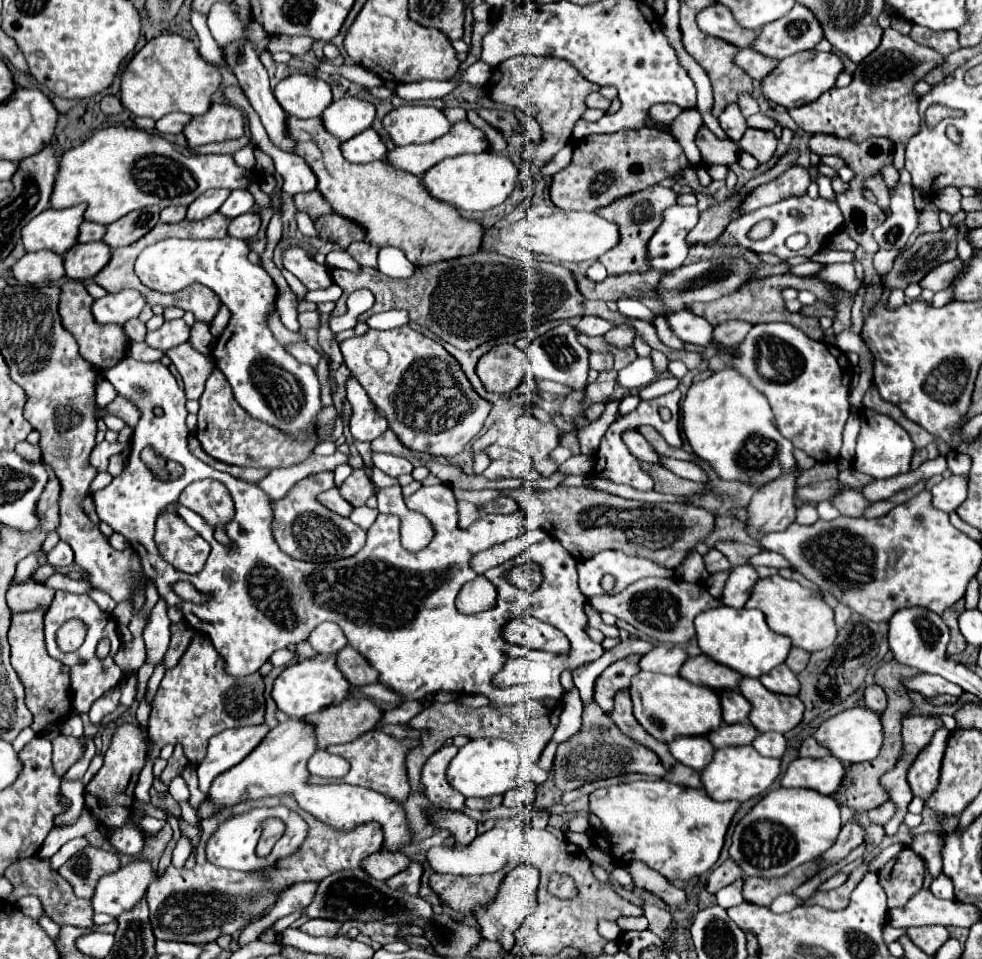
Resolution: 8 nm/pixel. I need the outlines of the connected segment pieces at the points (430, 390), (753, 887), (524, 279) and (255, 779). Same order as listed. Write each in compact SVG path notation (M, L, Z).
M409 325L389 331L369 329L365 335L345 339L341 353L351 375L361 383L369 399L389 421L389 429L407 449L435 457L455 457L481 431L489 415L491 405L473 391L461 365L441 343L413 331Z
M811 861L803 867L797 867L795 871L783 875L783 879L755 879L747 877L743 887L743 897L749 903L755 905L771 905L771 901L783 893L793 893L801 883L805 883L809 877L813 877L819 869L819 863Z
M479 251L475 255L417 267L411 279L391 279L379 273L377 269L367 269L367 267L363 267L357 273L345 269L333 269L331 277L343 289L343 295L335 303L331 315L347 313L345 301L353 293L353 289L369 289L375 295L375 305L367 313L363 313L359 321L369 319L373 313L389 309L405 309L413 323L427 327L441 341L451 343L453 347L463 351L471 351L495 337L539 327L545 321L567 319L573 315L599 315L603 319L615 321L617 325L631 323L635 331L645 339L645 343L649 347L663 351L669 361L683 361L687 369L697 369L703 363L699 353L665 347L665 343L661 343L651 323L639 319L627 319L619 313L611 313L605 303L583 299L583 295L577 289L573 273L567 267L555 263L541 263L539 269L525 269L523 265L515 263L505 255Z
M289 719L281 725L277 725L275 729L271 729L267 733L263 743L259 743L259 747L255 747L255 751L251 751L247 755L247 759L243 759L231 771L225 771L223 775L219 775L219 779L215 779L211 783L205 799L197 807L199 819L209 819L217 811L221 811L225 807L233 807L247 799L291 795L301 805L301 809L309 811L311 815L329 823L335 829L349 831L359 823L367 823L367 821L381 823L383 831L385 831L387 849L399 851L401 845L407 843L407 839L409 839L407 823L405 823L405 815L403 815L401 807L395 805L385 795L365 789L365 787L357 787L357 785L339 785L339 783L309 785L307 783L307 779L309 779L307 759L315 753L315 749L317 749L315 735L313 735L311 727L307 723L303 723L301 719Z

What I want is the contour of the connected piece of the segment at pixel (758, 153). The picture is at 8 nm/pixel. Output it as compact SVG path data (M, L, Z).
M747 127L743 139L739 141L741 149L745 149L747 153L751 153L759 163L765 163L773 157L775 147L777 147L777 137L773 131L761 131L761 129L753 129Z

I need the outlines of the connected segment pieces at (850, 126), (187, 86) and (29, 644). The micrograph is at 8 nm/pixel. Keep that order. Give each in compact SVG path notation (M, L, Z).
M885 29L881 45L863 59L853 75L853 81L845 89L833 87L823 93L815 103L805 103L803 107L791 109L791 119L807 133L833 133L839 137L853 137L863 141L867 137L885 135L893 143L907 143L919 131L917 97L913 95L913 85L923 79L927 71L943 63L943 55L937 51L917 45L909 35L901 35L895 29Z
M163 33L151 39L127 65L121 75L121 103L137 117L161 119L167 113L181 111L187 115L203 115L211 107L211 95L217 91L221 75L209 65L195 45L181 37Z
M45 609L15 613L9 629L9 645L11 645L11 665L17 671L21 683L25 685L27 707L33 713L31 729L41 735L51 727L61 727L65 719L69 719L73 711L73 695L71 695L71 675L63 673L63 663L55 661L47 655L45 637L43 637L43 619Z

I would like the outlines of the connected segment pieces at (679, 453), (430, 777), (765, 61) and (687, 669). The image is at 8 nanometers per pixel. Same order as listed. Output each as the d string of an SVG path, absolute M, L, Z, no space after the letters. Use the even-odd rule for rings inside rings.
M639 427L637 431L639 431L639 433L655 447L655 451L659 451L661 455L669 455L669 457L673 457L673 459L691 459L691 455L685 453L683 449L675 449L675 447L667 445L665 439L663 439L653 427Z
M444 745L425 761L419 773L423 795L429 799L431 804L444 810L460 811L465 807L465 797L453 791L445 781L445 767L457 755L457 751L459 747L455 745Z
M741 49L735 55L735 63L739 63L739 67L743 67L743 71L747 71L747 75L751 75L751 79L761 81L771 71L771 67L777 65L777 59L763 57L761 53L757 53L753 49Z
M697 655L689 657L683 663L683 669L679 675L695 685L705 685L715 691L727 691L727 689L737 689L741 675L717 661L711 661L707 655Z

